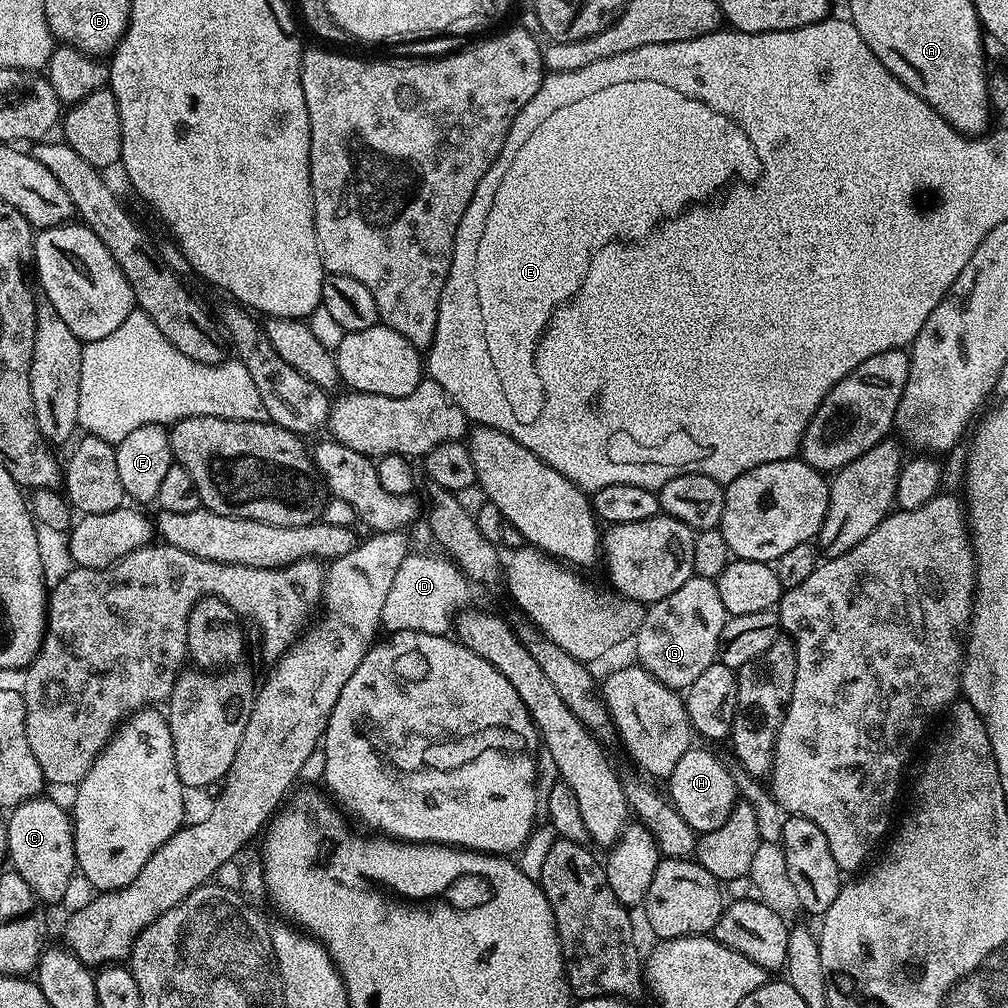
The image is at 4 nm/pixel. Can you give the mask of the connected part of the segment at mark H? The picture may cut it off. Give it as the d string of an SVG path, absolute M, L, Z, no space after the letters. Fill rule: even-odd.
M699 746L689 748L686 754L682 754L682 758L678 758L678 766L674 766L674 770L666 777L666 784L668 784L667 798L671 800L672 805L678 810L678 814L682 814L682 818L686 818L686 822L697 834L718 830L718 826L722 826L722 822L726 822L726 818L730 818L732 807L738 803L736 783L729 765L724 765L714 753L707 752L706 749L699 748Z

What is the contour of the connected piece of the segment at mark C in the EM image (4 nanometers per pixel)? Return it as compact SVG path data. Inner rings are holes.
M41 794L11 809L8 821L8 860L11 867L34 890L45 905L56 904L68 892L72 875L77 875L76 851L72 837L72 821L60 804Z

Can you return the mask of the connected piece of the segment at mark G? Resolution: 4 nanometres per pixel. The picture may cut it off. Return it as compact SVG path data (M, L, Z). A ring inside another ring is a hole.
M693 574L674 594L647 605L644 621L634 633L639 667L654 674L667 688L687 690L706 666L717 663L718 638L728 618L722 598L718 598L716 581Z

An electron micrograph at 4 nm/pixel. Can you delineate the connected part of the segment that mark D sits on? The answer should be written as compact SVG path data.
M412 552L402 560L382 610L381 627L387 633L408 631L441 636L451 631L457 612L469 603L471 585L448 557L440 556Z

